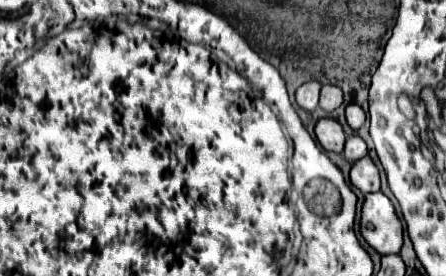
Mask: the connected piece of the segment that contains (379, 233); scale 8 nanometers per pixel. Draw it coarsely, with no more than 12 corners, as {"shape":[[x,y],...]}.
{"shape":[[383,192],[367,194],[361,236],[399,254],[403,226]]}

